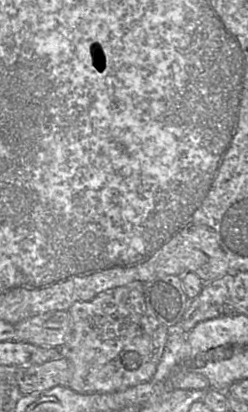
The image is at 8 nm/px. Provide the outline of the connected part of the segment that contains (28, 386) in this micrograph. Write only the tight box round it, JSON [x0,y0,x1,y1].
[16,358,71,395]

